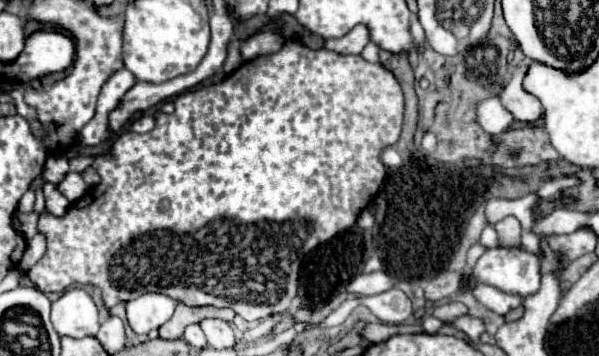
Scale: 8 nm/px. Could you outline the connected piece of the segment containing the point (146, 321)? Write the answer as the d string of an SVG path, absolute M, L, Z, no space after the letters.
M145 293L127 303L127 321L135 333L149 333L173 317L175 305L175 299L161 293Z

